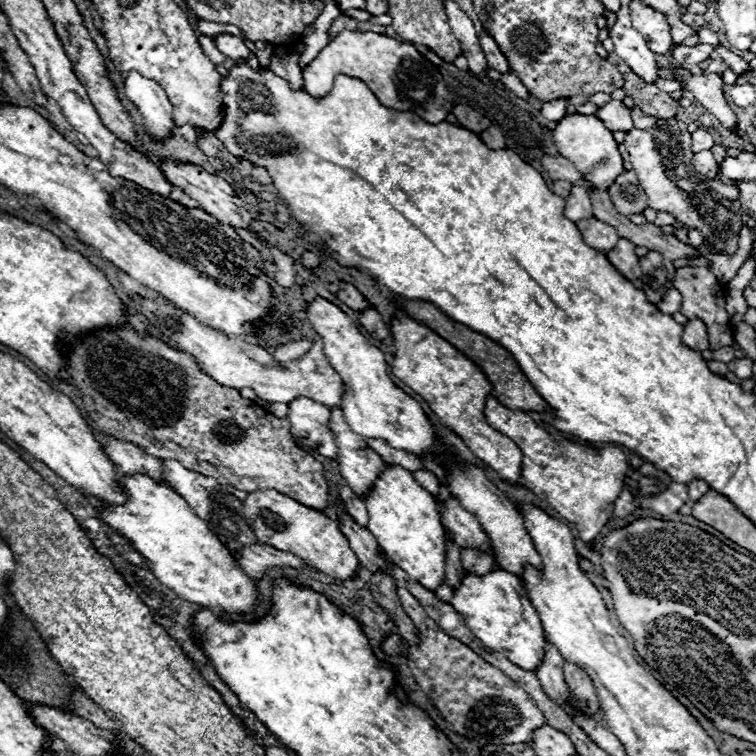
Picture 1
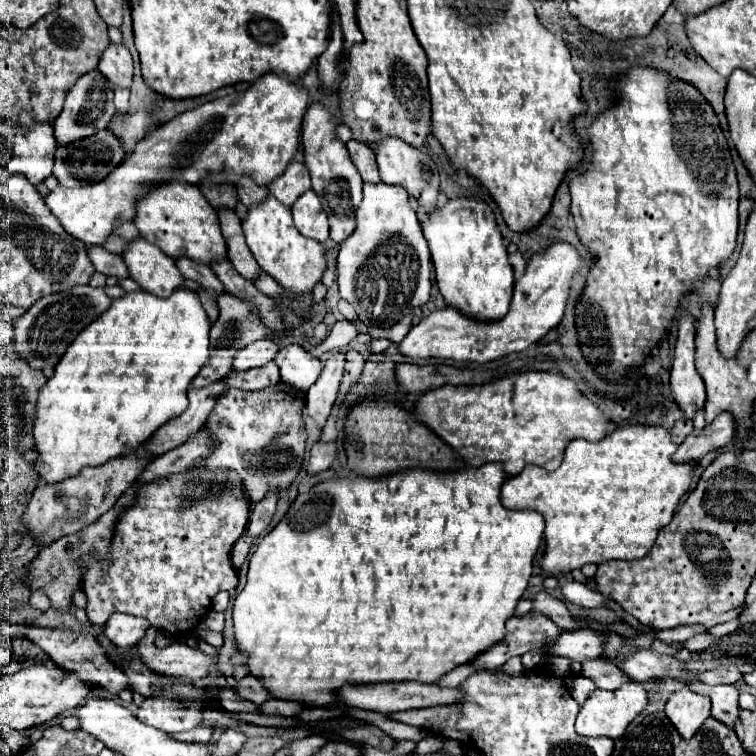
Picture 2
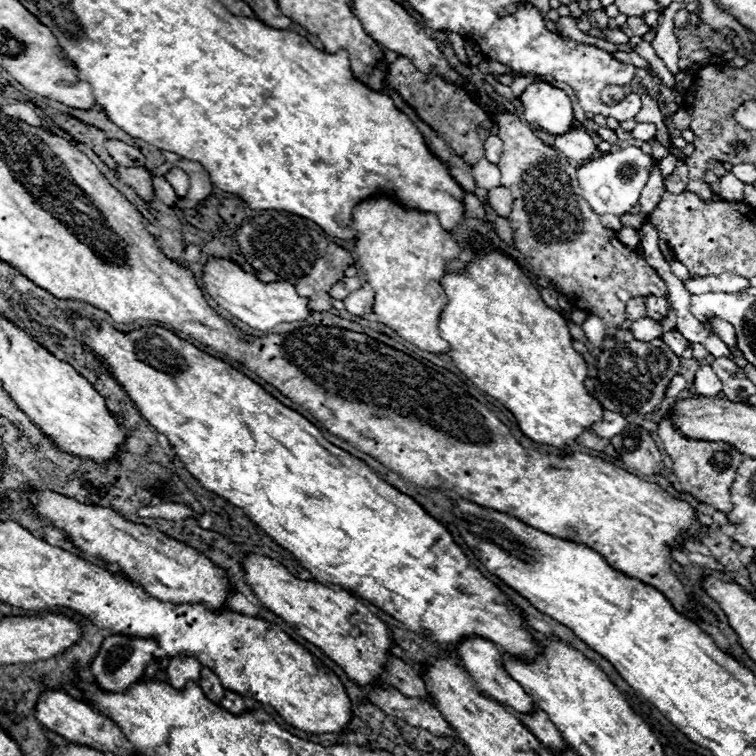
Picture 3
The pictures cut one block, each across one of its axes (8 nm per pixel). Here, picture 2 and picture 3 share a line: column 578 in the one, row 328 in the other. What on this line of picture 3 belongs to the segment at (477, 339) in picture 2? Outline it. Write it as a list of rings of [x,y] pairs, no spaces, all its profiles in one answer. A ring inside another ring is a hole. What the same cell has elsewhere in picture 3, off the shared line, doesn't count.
[[[210,260],[204,270],[202,278],[206,292],[230,314],[246,322],[254,330],[268,332],[280,322],[296,322],[296,320],[306,320],[310,314],[308,300],[296,294],[294,286],[288,282],[270,282],[264,284],[256,278],[254,272],[244,272],[238,264],[228,262],[228,260]]]

